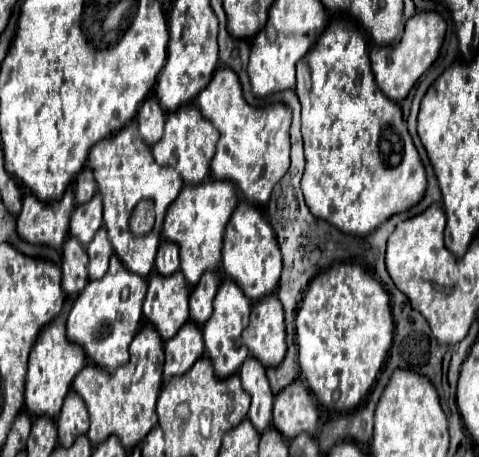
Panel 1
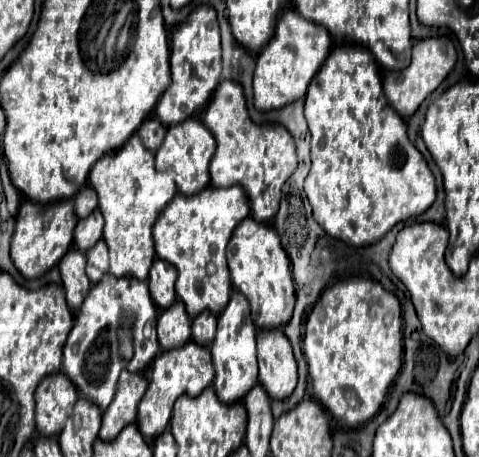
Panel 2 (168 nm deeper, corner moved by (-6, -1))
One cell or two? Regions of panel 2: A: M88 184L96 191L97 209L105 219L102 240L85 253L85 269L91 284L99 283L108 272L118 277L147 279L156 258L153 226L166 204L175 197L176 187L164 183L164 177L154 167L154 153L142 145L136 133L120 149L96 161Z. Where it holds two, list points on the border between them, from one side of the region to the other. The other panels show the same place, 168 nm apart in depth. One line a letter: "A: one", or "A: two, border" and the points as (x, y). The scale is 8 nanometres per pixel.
A: two, border (102, 240), (107, 248), (109, 271)

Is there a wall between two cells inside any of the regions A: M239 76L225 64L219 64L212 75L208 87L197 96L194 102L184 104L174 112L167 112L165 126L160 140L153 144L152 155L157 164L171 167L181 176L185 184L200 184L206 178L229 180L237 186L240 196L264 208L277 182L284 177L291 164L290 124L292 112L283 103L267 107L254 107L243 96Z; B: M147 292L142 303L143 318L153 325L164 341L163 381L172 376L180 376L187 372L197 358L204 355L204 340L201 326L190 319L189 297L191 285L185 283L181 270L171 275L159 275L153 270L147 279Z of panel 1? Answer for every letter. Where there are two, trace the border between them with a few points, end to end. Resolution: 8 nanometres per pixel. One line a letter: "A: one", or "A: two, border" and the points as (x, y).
A: two, border (194, 102), (199, 112), (218, 132), (215, 150), (208, 164), (208, 171), (211, 176)
B: two, border (189, 318), (172, 337), (164, 341)

